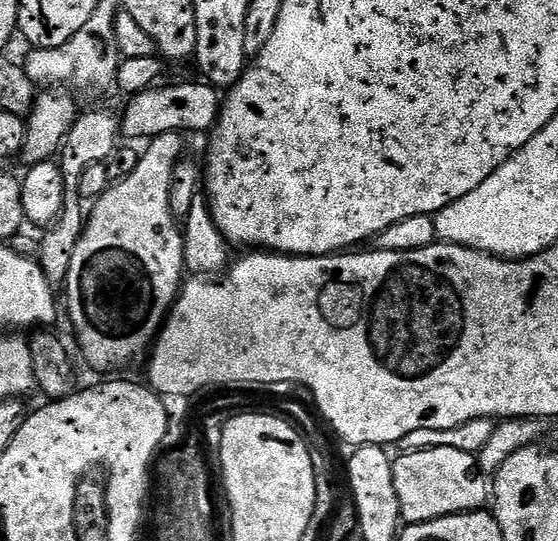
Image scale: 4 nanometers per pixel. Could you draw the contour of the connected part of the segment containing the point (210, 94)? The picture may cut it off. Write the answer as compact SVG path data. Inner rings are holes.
M196 82L197 84L169 84L166 88L150 86L144 92L136 93L133 100L125 108L125 113L120 113L119 123L121 136L126 141L142 140L148 142L154 136L167 134L168 132L208 133L217 122L217 116L221 113L222 97L218 89L208 82Z

